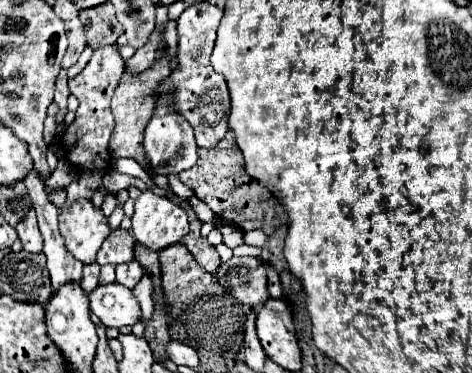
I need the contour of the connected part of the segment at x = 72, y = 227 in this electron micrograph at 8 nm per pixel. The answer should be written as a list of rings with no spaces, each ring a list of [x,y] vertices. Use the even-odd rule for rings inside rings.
[[[76,201],[70,209],[60,207],[60,233],[68,251],[82,263],[94,263],[102,241],[110,227],[102,211],[94,209],[90,201]]]

